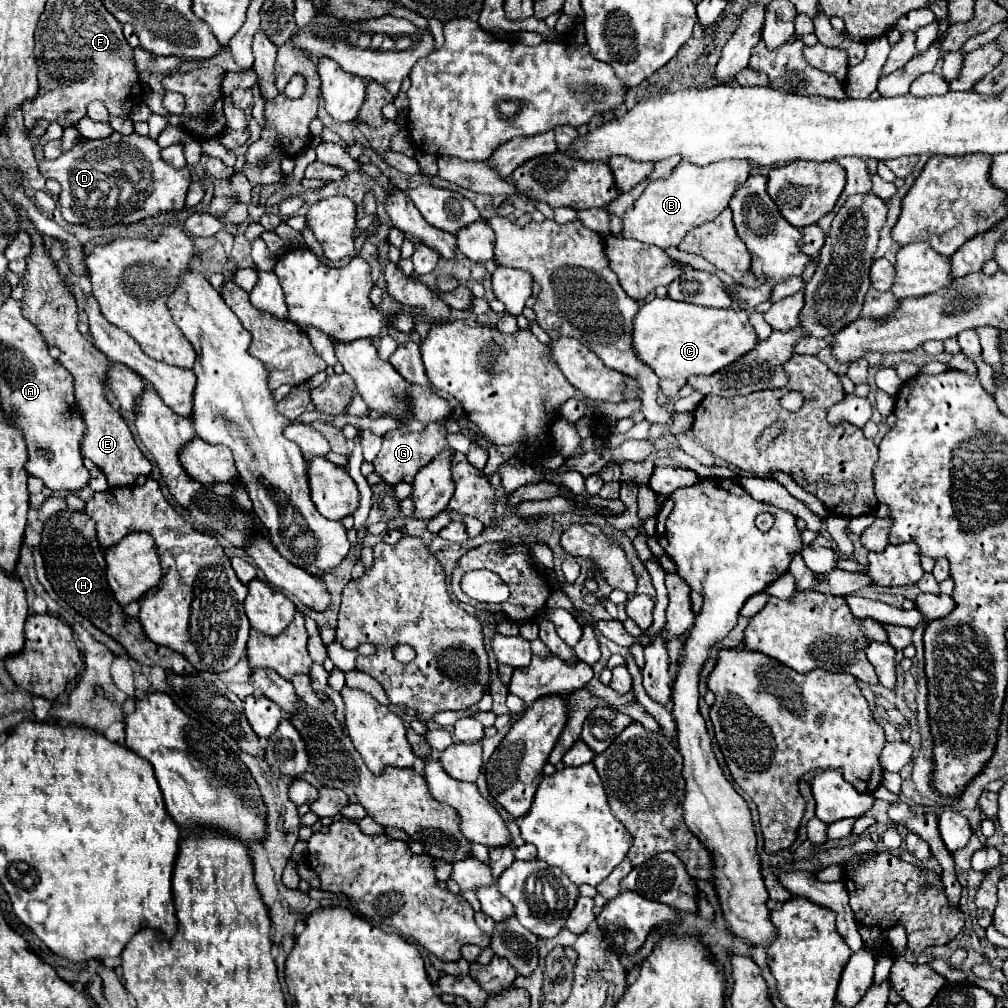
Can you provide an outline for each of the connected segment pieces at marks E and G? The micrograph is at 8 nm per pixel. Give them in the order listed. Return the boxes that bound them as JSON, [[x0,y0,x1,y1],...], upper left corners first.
[[22,215,152,487],[374,423,446,485]]

